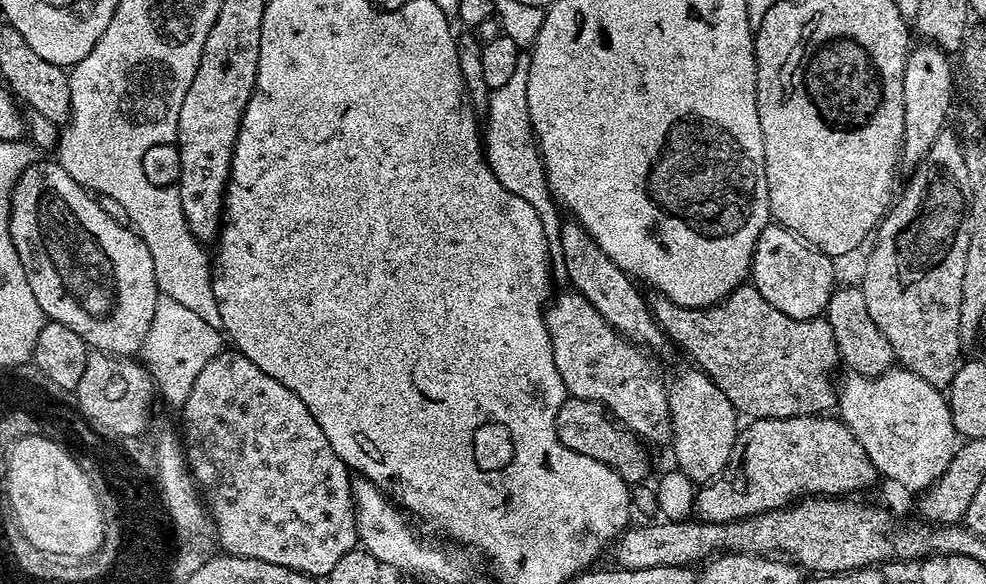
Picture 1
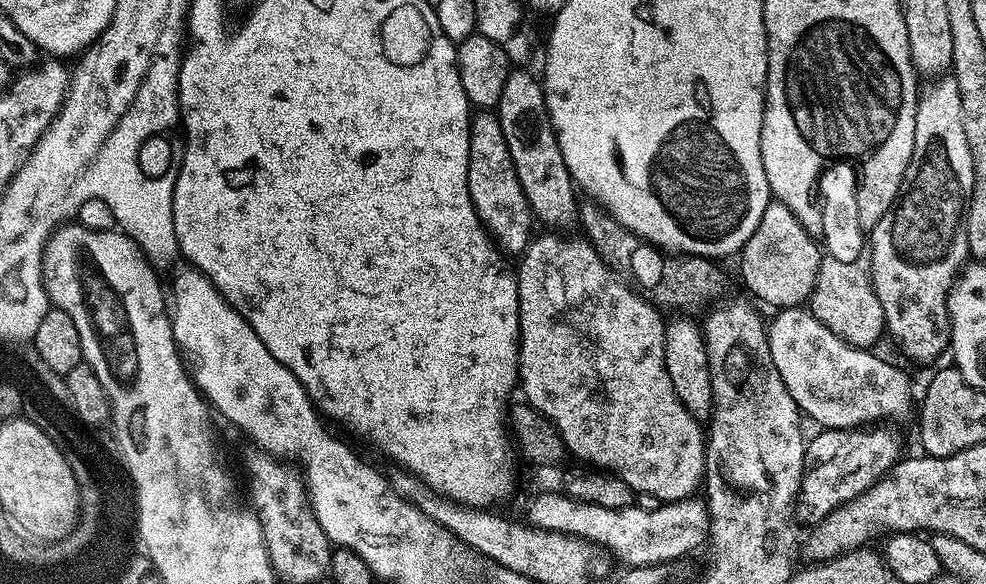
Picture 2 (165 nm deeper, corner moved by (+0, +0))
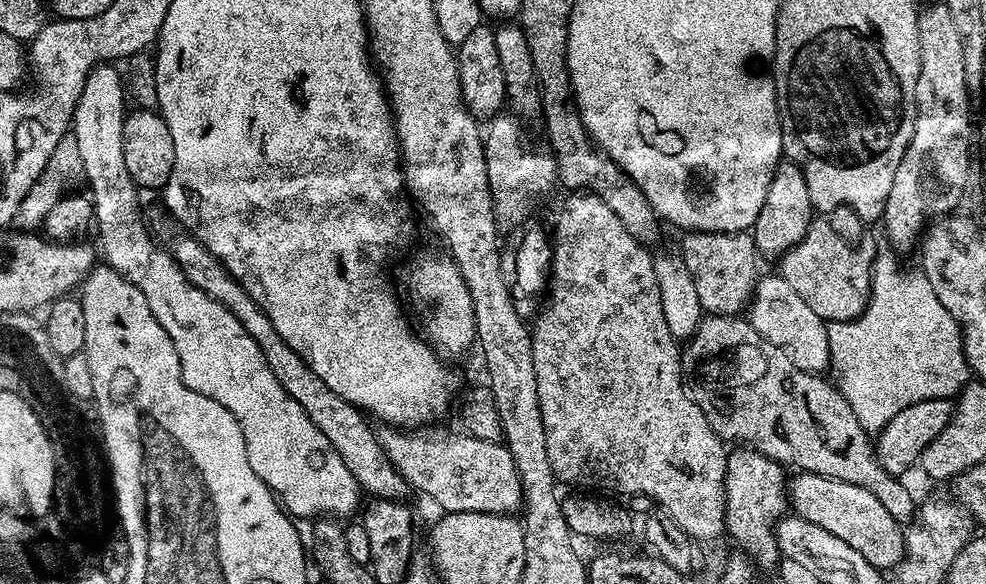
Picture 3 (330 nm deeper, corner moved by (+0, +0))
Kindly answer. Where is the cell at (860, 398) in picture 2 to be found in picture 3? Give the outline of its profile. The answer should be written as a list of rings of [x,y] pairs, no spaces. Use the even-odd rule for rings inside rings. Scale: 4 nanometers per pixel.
[[[761,275],[752,290],[750,312],[751,308],[750,319],[754,330],[758,330],[758,334],[781,348],[790,358],[790,362],[794,362],[794,366],[817,374],[823,373],[829,367],[828,324],[818,314],[814,314],[814,310],[810,310],[810,306],[806,306],[802,298],[798,298],[790,282],[786,282],[783,276]]]

